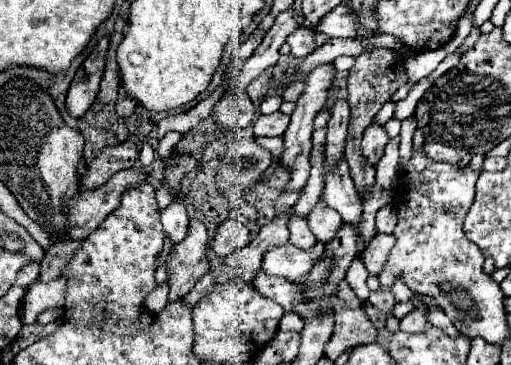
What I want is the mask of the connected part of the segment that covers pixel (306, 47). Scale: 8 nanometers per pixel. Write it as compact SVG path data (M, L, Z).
M297 28L293 34L287 36L287 44L291 46L291 54L293 56L307 56L313 52L313 30L307 28Z

